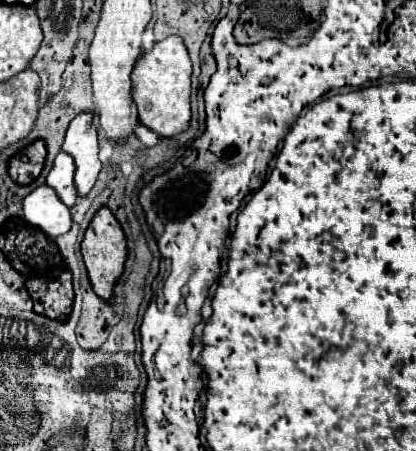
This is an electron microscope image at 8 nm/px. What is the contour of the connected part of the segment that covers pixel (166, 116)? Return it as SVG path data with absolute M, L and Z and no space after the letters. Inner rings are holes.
M169 36L163 42L157 42L151 52L145 52L137 60L137 66L133 68L133 100L137 104L141 124L153 130L159 138L173 138L189 128L189 122L191 122L189 94L191 94L191 60L181 38Z

